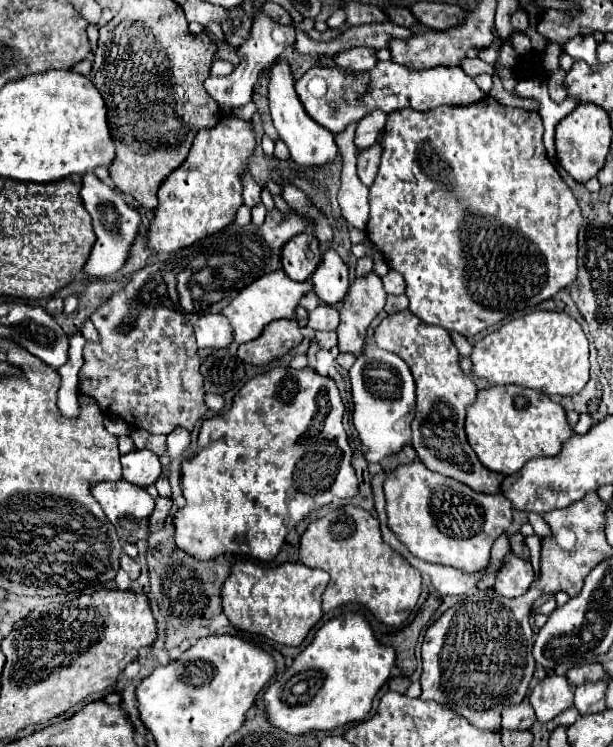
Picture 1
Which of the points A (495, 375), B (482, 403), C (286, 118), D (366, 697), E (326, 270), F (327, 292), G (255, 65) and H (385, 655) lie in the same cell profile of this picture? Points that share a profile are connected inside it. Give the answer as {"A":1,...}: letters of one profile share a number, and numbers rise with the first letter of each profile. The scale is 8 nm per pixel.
{"A":1,"B":2,"C":3,"D":4,"E":5,"F":5,"G":6,"H":4}

